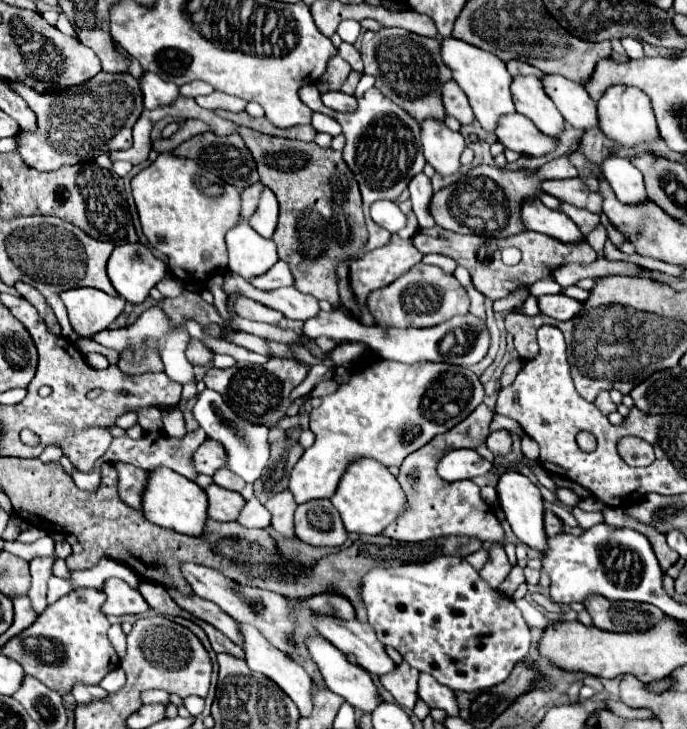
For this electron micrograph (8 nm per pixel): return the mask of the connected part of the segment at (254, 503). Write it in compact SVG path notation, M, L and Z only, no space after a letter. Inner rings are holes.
M252 497L246 501L244 509L240 511L238 519L236 519L240 525L244 527L258 527L258 529L266 529L270 525L270 513L264 509L264 505Z

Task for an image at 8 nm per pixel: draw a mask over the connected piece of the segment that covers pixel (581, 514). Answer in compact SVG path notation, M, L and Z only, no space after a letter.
M578 507L572 509L572 515L576 517L576 521L578 521L578 525L582 529L590 529L592 525L598 525L598 523L604 521L604 515L602 513L586 513L586 511L578 509Z

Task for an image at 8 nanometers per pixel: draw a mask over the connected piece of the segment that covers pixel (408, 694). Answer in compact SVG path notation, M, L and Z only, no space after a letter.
M406 661L396 665L394 673L378 677L382 687L396 699L396 703L404 709L414 709L418 701L416 683L418 683L418 671L412 669Z

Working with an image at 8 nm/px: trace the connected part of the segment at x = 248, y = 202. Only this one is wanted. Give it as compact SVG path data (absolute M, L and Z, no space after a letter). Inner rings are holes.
M256 183L256 185L246 187L246 189L240 191L240 195L242 195L242 213L240 213L240 217L242 219L250 219L252 213L256 211L260 191L262 191L262 183Z

